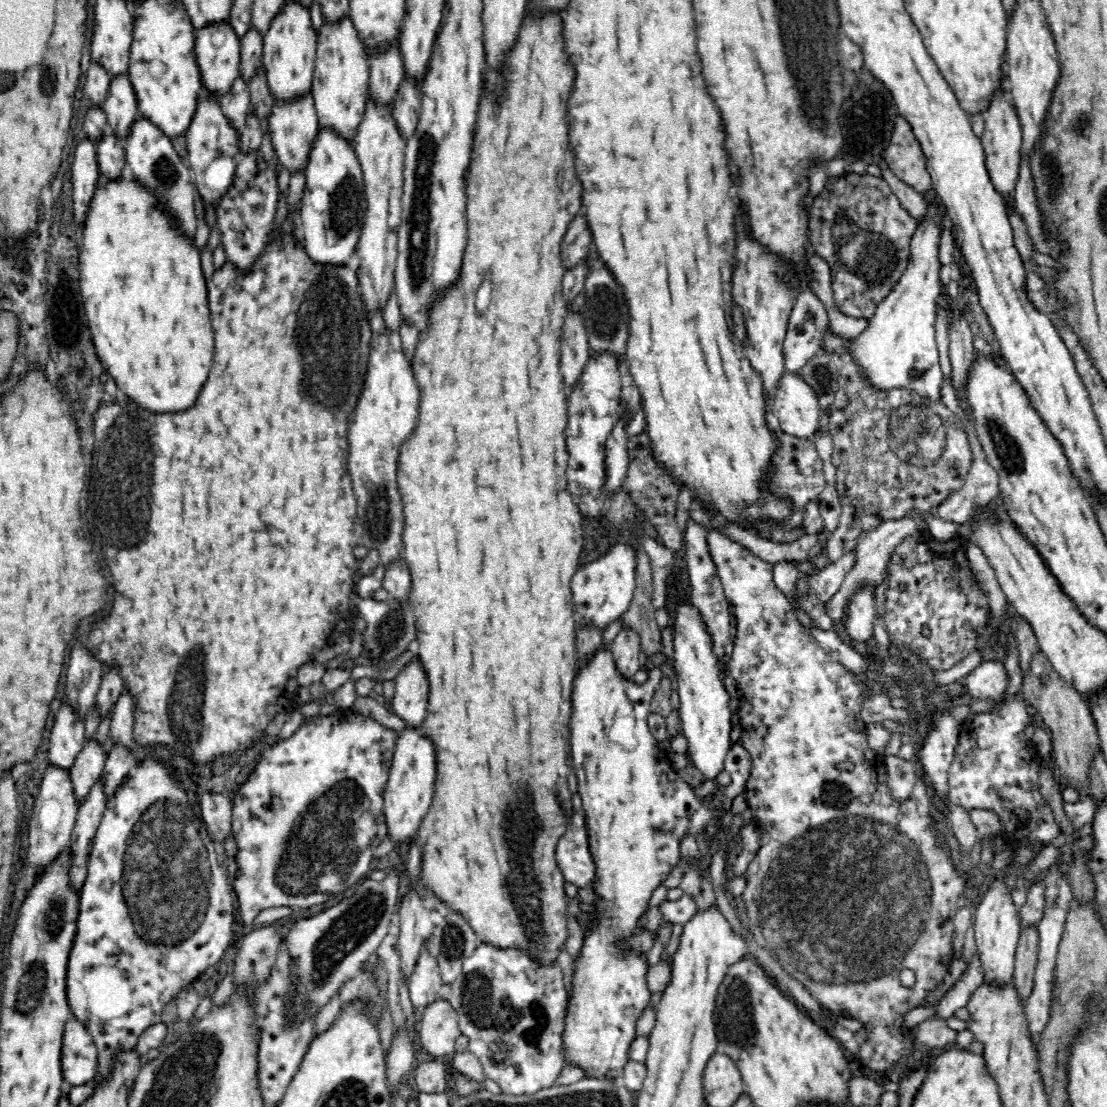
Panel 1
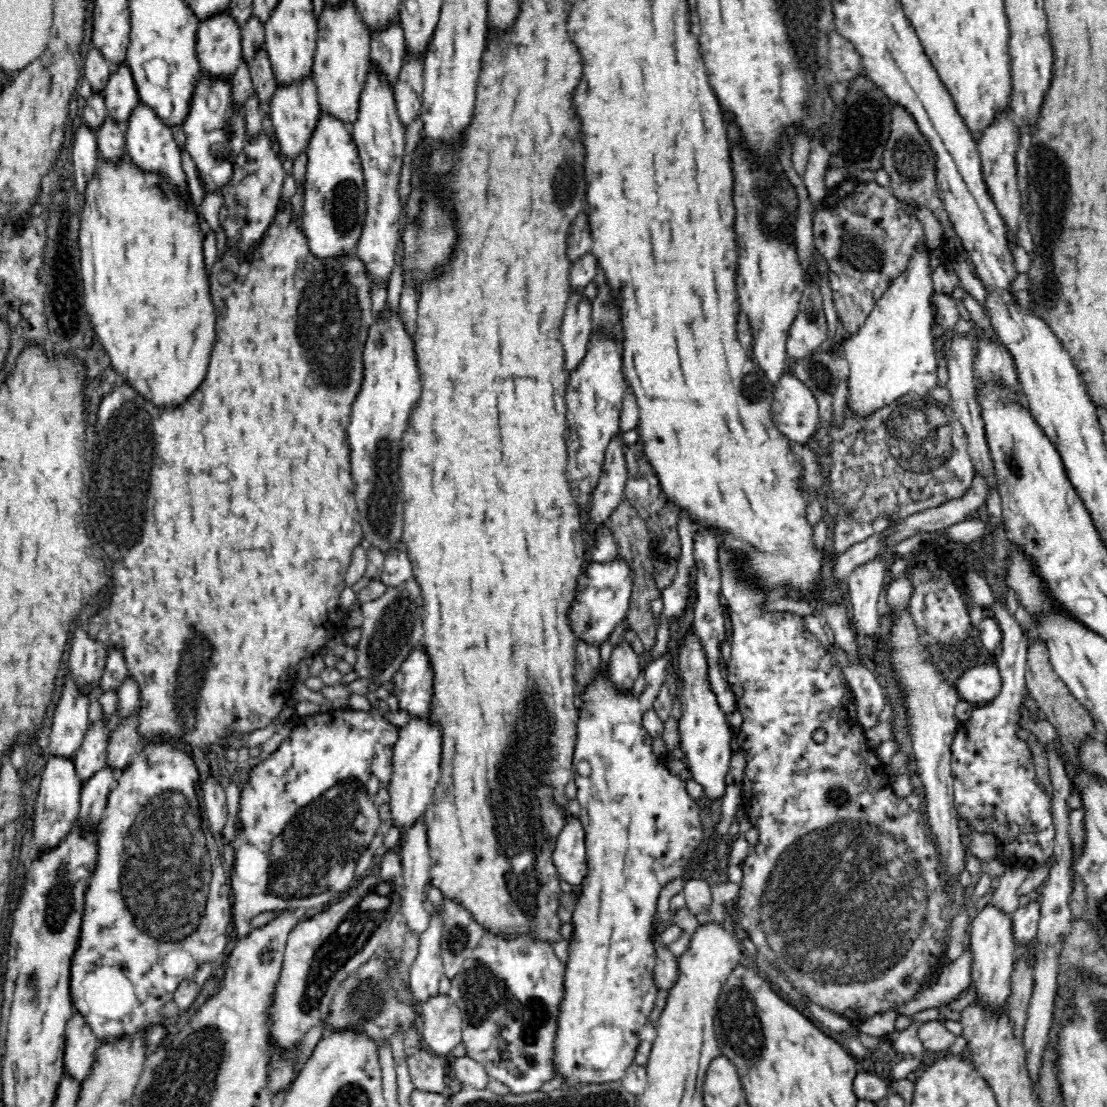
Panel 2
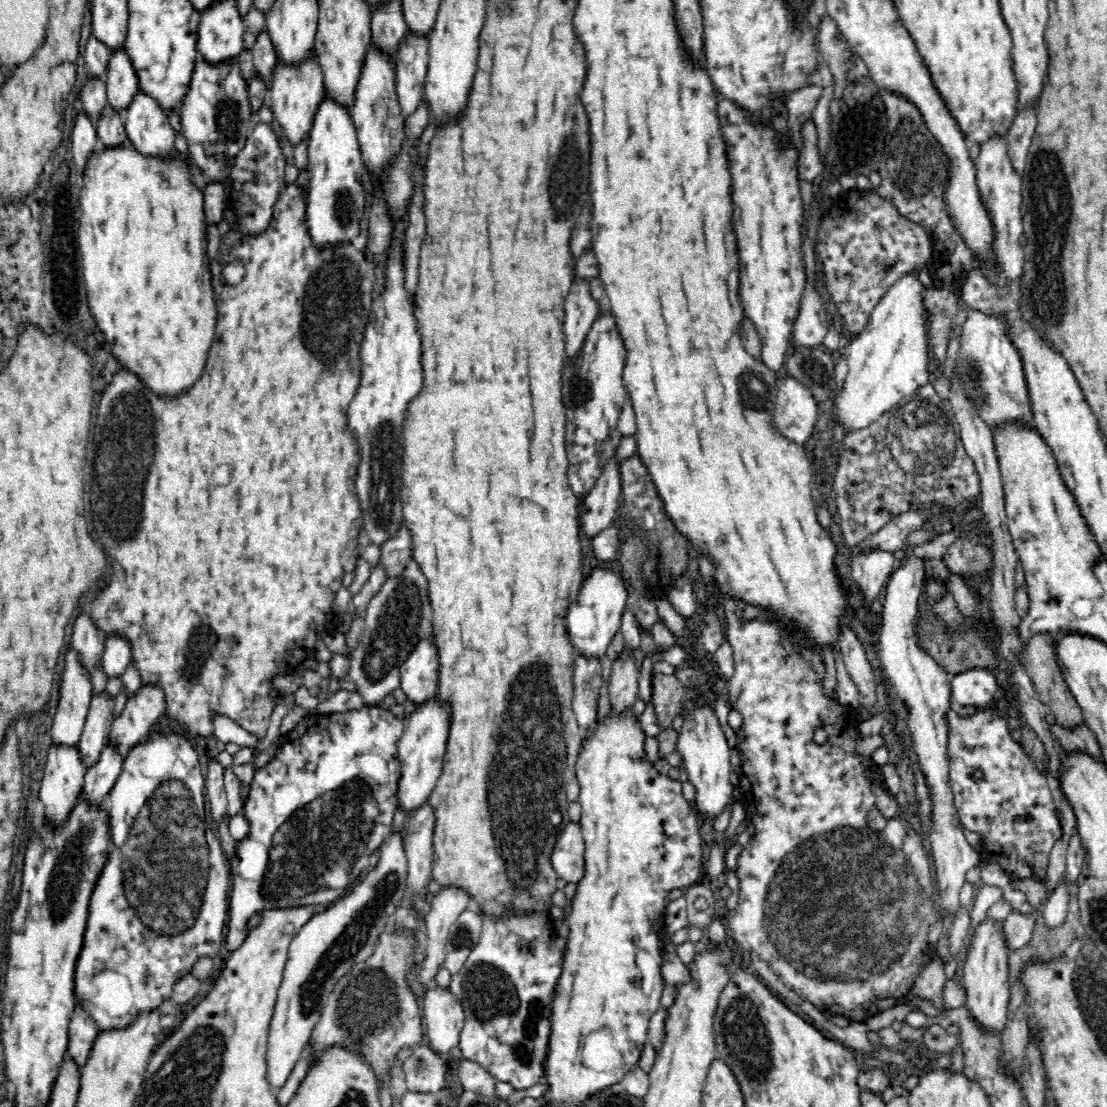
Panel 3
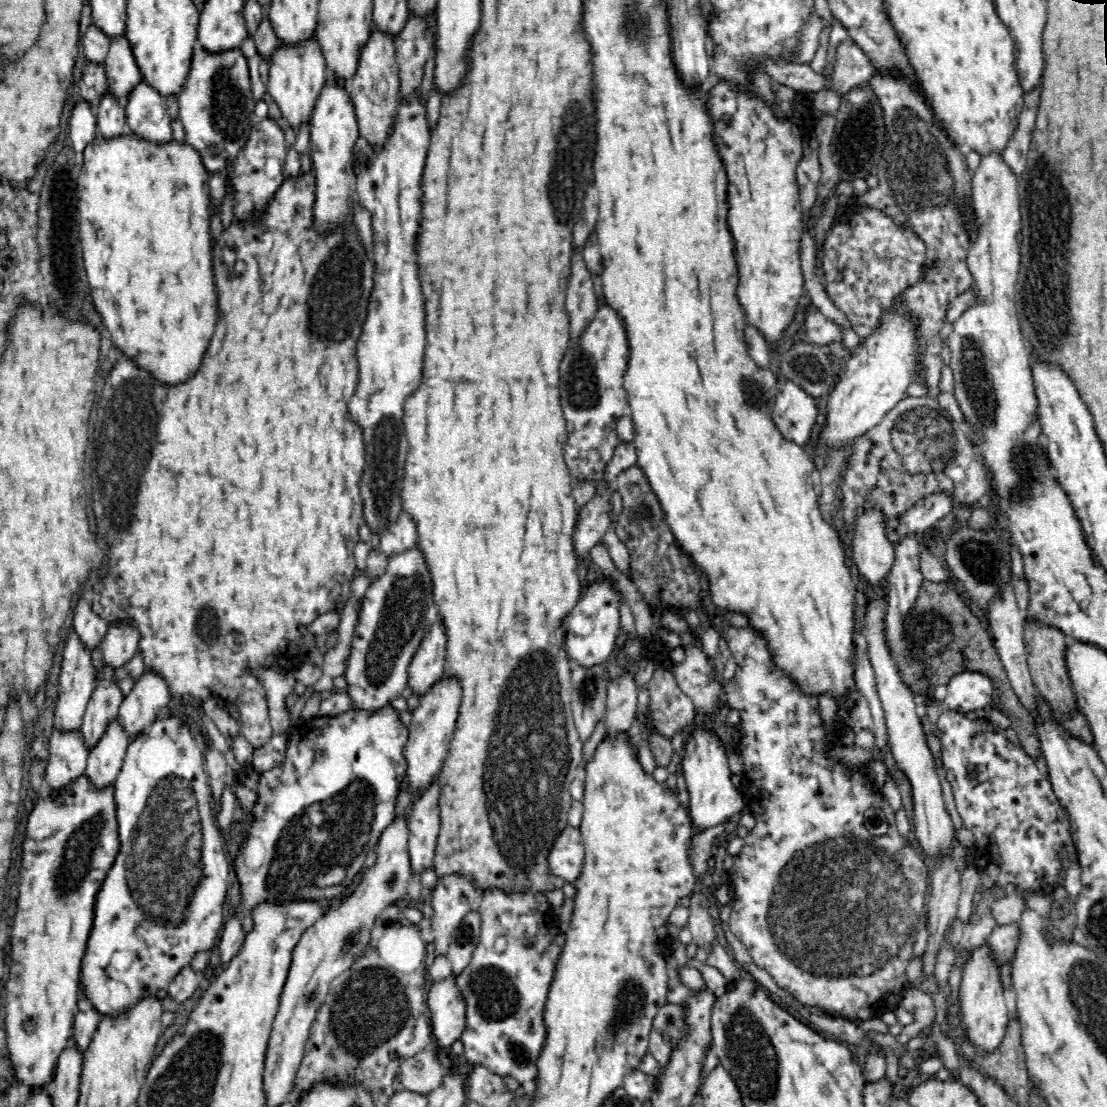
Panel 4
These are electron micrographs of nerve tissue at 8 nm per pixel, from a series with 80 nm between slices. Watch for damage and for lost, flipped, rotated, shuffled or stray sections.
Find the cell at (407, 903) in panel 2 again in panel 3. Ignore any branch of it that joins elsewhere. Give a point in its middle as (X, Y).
(419, 828)

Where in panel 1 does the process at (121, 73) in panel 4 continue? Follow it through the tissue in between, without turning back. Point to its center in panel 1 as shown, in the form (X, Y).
(120, 104)

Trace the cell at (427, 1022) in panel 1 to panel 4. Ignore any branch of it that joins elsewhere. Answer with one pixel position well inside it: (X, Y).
(447, 1006)

